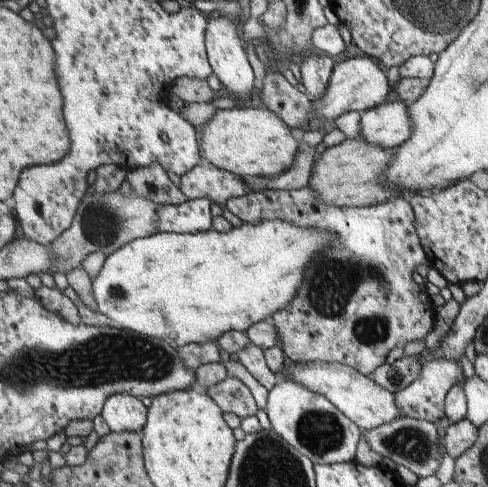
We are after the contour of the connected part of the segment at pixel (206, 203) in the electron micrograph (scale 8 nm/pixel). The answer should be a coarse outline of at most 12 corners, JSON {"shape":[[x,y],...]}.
{"shape":[[212,200],[163,206],[161,232],[215,228]]}

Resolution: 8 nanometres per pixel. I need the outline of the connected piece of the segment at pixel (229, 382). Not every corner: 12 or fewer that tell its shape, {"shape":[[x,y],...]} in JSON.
{"shape":[[230,375],[207,392],[225,413],[258,414],[254,392]]}

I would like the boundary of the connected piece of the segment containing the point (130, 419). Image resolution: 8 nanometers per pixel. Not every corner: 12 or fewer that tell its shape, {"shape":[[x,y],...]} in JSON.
{"shape":[[118,393],[103,415],[112,432],[143,433],[149,407]]}

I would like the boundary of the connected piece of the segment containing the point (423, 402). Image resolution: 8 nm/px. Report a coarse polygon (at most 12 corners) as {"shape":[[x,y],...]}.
{"shape":[[433,359],[395,393],[401,416],[436,423],[464,374],[459,362]]}

